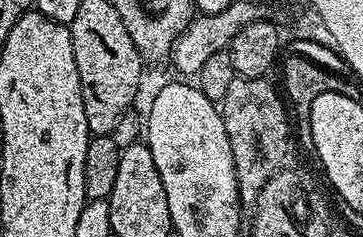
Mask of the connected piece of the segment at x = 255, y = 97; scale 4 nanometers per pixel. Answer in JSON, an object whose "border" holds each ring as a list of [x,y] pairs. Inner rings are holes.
{"border":[[[239,76],[231,84],[231,88],[227,88],[227,96],[219,103],[224,127],[231,144],[231,153],[234,156],[240,201],[245,206],[256,205],[258,195],[267,184],[267,177],[280,161],[281,153],[284,151],[285,121],[289,119],[287,106],[278,87],[273,87],[269,81],[268,77]]]}

